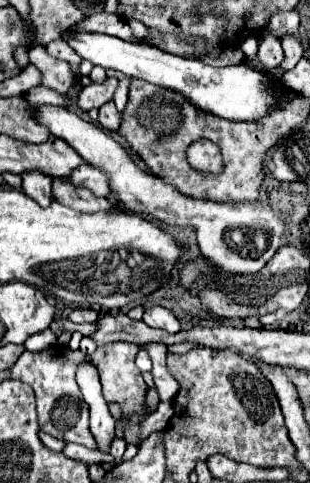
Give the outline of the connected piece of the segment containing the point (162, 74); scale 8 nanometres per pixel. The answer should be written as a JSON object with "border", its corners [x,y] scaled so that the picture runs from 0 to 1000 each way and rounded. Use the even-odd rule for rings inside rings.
{"border":[[[210,60],[197,68],[197,77],[223,89],[223,97],[261,122],[294,126],[300,135],[326,135],[332,143],[371,143],[410,159],[442,159],[442,164],[461,164],[461,168],[513,176],[513,180],[584,188],[642,226],[726,242],[726,246],[745,246],[745,251],[823,251],[823,246],[848,242],[881,222],[887,209],[900,209],[874,184],[868,159],[848,151],[829,151],[823,143],[810,143],[790,130],[758,135],[758,139],[694,143],[694,139],[655,135],[635,122],[597,122],[577,114],[552,114],[494,93],[397,85],[397,81],[371,81],[358,72],[294,68],[294,64]]]}

